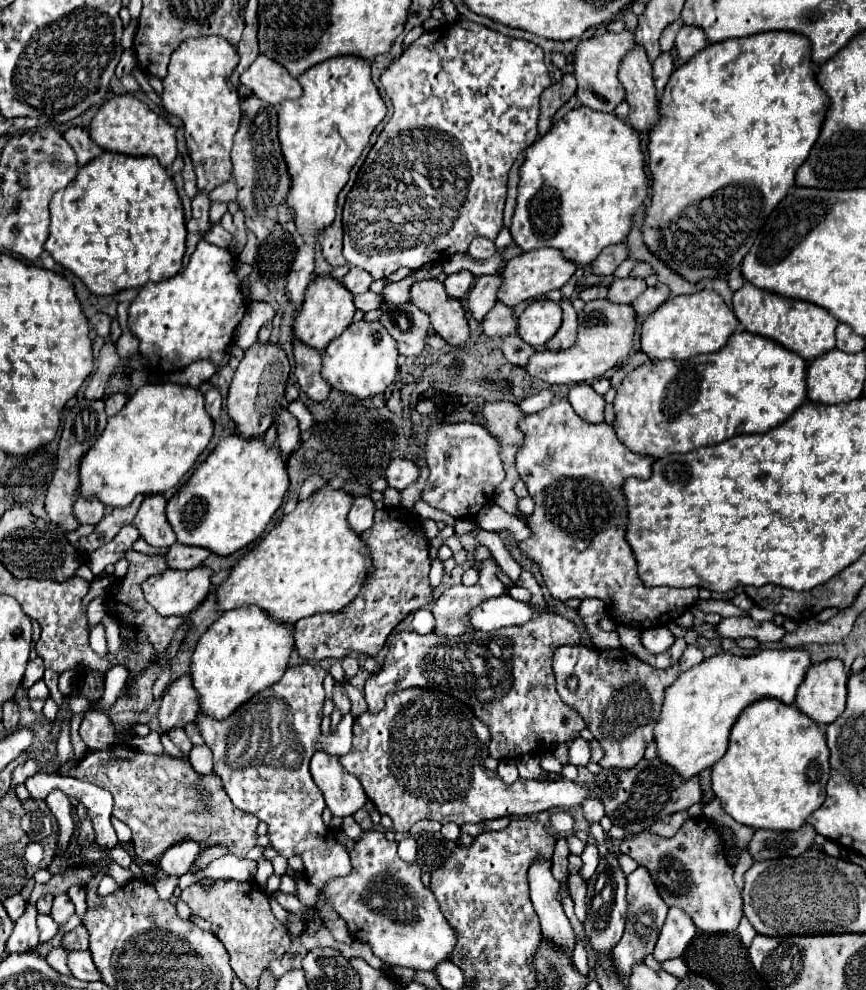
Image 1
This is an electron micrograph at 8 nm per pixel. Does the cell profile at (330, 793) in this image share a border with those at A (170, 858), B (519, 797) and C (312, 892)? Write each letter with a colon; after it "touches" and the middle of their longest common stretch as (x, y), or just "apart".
A: apart
B: touches (354, 776)
C: apart

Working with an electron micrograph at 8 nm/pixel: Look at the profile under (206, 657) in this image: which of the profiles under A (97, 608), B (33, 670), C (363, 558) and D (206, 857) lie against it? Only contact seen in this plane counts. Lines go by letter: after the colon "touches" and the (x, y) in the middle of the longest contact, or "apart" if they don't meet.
A: apart
B: apart
C: touches (263, 609)
D: apart

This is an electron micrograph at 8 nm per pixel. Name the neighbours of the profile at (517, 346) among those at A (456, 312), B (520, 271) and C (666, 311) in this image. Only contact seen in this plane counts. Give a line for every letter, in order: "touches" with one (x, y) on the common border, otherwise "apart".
A: apart
B: apart
C: apart

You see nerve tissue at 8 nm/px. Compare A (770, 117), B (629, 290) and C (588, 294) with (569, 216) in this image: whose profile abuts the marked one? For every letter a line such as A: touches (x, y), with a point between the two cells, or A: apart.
A: touches (647, 169)
B: apart
C: apart

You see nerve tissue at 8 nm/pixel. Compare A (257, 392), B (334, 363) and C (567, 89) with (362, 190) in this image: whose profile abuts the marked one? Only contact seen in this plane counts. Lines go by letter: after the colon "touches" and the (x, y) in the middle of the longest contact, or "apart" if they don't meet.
A: apart
B: apart
C: touches (538, 108)

